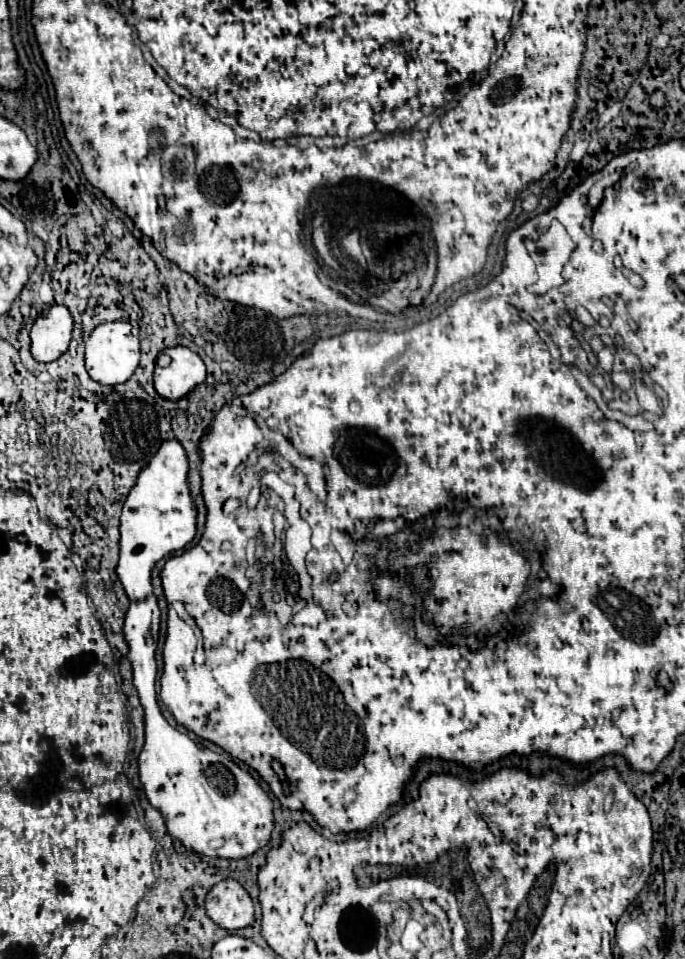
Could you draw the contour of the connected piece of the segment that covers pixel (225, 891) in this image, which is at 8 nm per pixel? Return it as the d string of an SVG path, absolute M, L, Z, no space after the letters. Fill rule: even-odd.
M225 879L213 885L205 897L207 917L227 931L237 931L253 921L253 901L239 881Z

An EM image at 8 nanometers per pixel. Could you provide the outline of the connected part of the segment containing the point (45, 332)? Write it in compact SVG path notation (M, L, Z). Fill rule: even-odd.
M53 305L45 309L31 329L31 353L41 363L51 363L59 359L73 333L73 317L65 305Z

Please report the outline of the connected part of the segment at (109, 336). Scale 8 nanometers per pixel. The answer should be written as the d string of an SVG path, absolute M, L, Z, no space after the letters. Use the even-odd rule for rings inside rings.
M103 323L95 327L89 341L85 343L85 369L93 381L101 385L125 383L139 365L139 329L131 323Z

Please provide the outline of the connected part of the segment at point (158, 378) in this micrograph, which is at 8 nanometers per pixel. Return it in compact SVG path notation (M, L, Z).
M187 347L165 349L171 357L169 367L155 367L155 391L169 401L179 401L205 381L205 363Z

